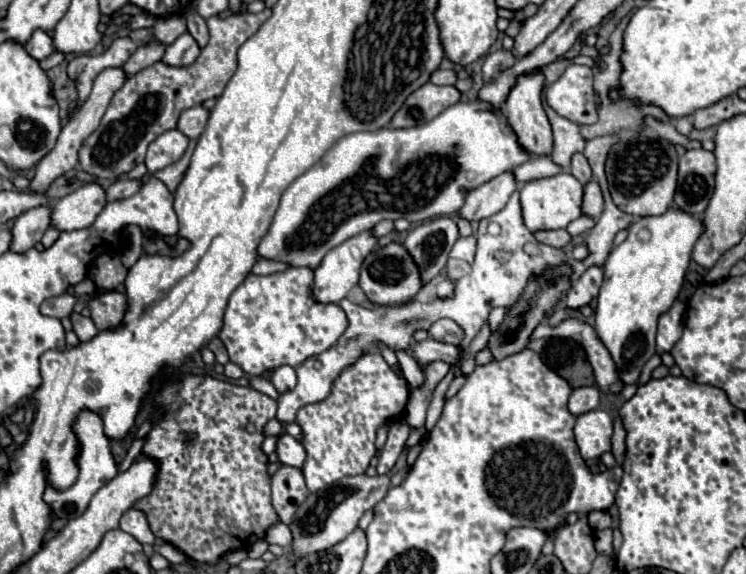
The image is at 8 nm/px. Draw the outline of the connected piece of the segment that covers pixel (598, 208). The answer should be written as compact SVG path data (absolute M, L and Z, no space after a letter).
M592 180L592 182L588 182L588 184L584 186L584 202L582 202L582 212L584 212L586 216L590 216L590 218L594 218L594 220L596 220L596 218L602 214L602 210L604 210L602 190L600 190L598 182L596 182L596 180Z

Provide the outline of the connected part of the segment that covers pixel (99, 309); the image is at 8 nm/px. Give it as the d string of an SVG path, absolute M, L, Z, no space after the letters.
M98 290L98 294L102 294L102 296L88 304L96 328L98 330L114 330L114 328L122 326L122 320L124 320L126 308L128 308L126 296L116 290L112 290L112 292Z

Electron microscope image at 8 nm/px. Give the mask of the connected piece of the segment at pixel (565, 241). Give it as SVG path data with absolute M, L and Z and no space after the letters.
M542 230L542 232L536 232L534 234L542 244L548 244L548 246L554 246L554 248L564 248L570 244L572 236L566 232L566 230Z

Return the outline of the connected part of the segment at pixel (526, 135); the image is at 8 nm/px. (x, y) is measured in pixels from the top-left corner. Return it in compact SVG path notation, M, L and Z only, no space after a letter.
M532 74L532 76L520 76L516 86L510 90L506 104L504 104L504 116L508 118L508 124L514 128L516 136L518 136L518 144L522 144L522 148L526 148L526 152L536 154L536 156L550 156L552 154L552 128L548 122L548 116L542 108L542 86L544 86L544 76Z

